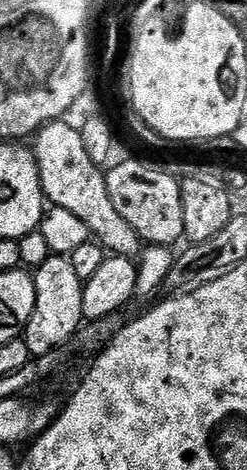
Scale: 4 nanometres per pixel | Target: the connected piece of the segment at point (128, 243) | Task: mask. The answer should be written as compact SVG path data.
M65 119L53 120L51 124L43 126L32 140L43 197L53 207L68 210L76 214L76 218L81 218L84 226L88 226L91 237L107 253L137 257L144 247L144 241L136 234L136 230L132 230L132 226L128 226L128 221L116 211L116 206L112 206L112 198L108 198L105 171L99 164L92 162L92 158L88 158L81 131L66 123Z

